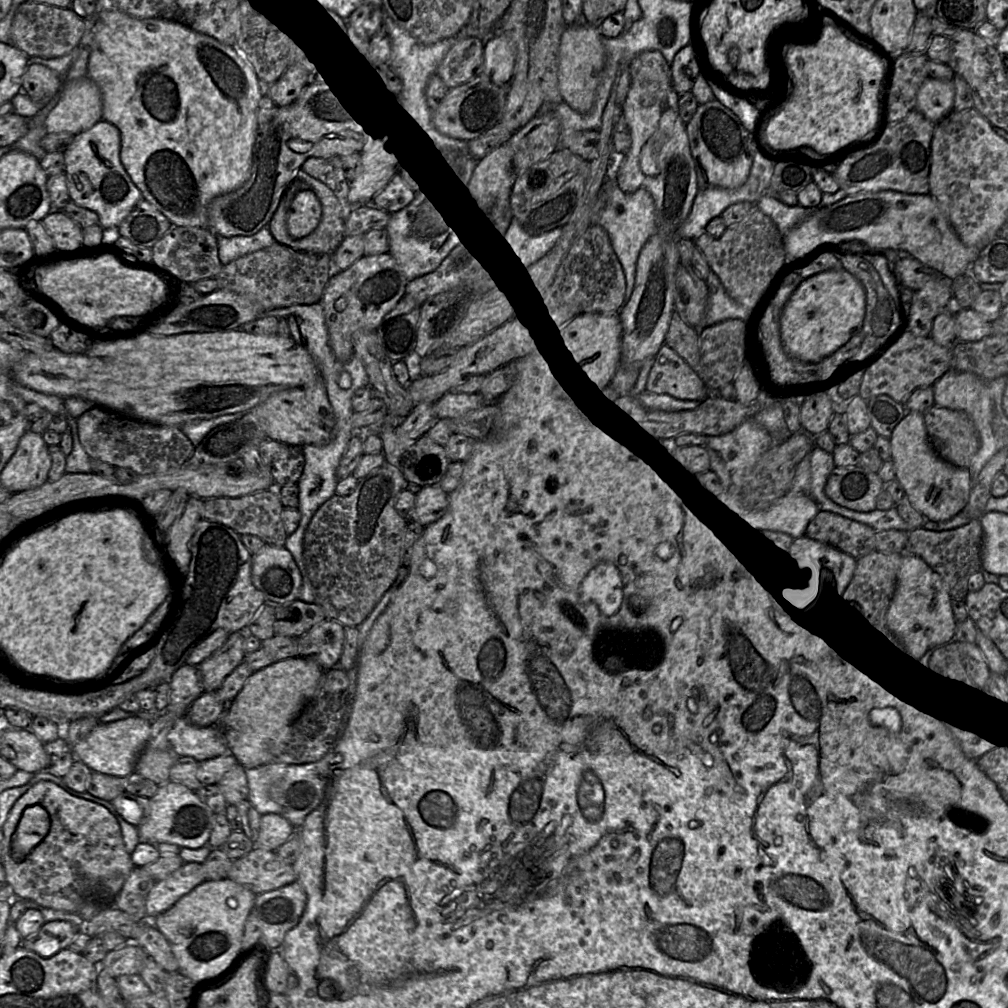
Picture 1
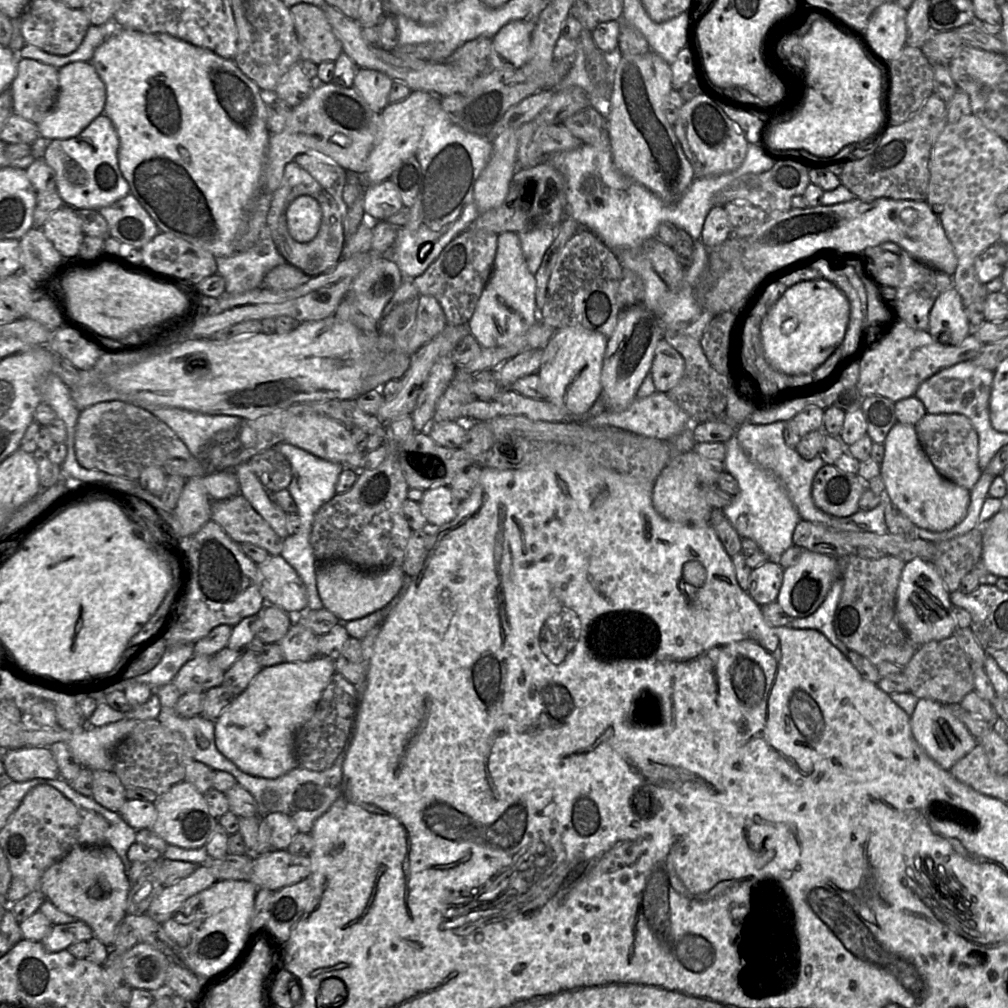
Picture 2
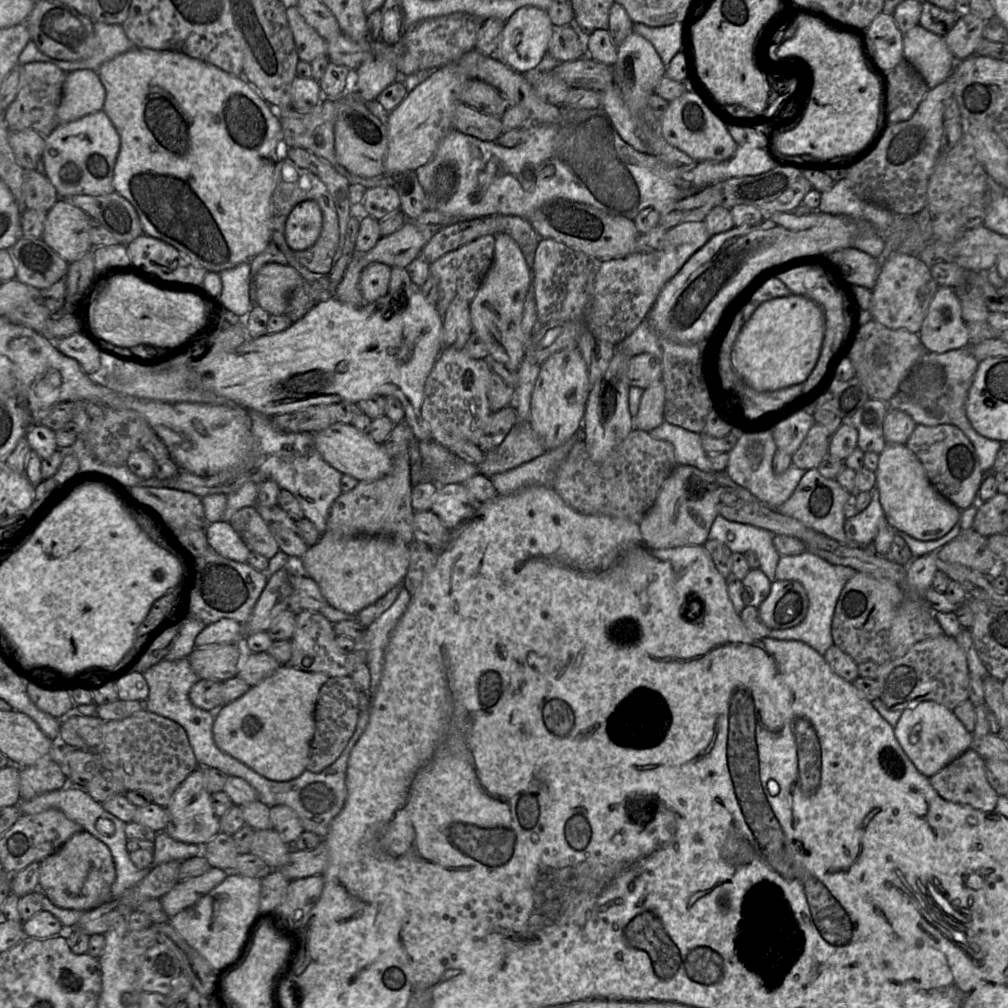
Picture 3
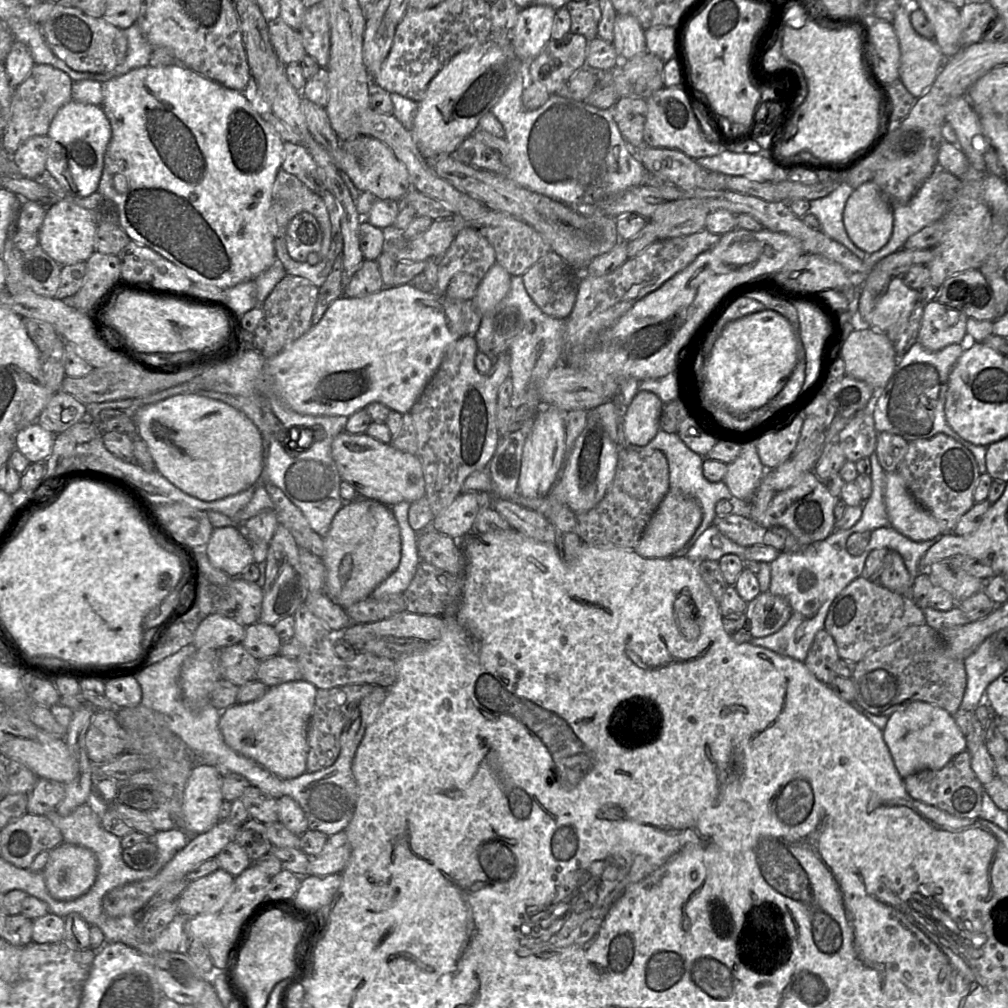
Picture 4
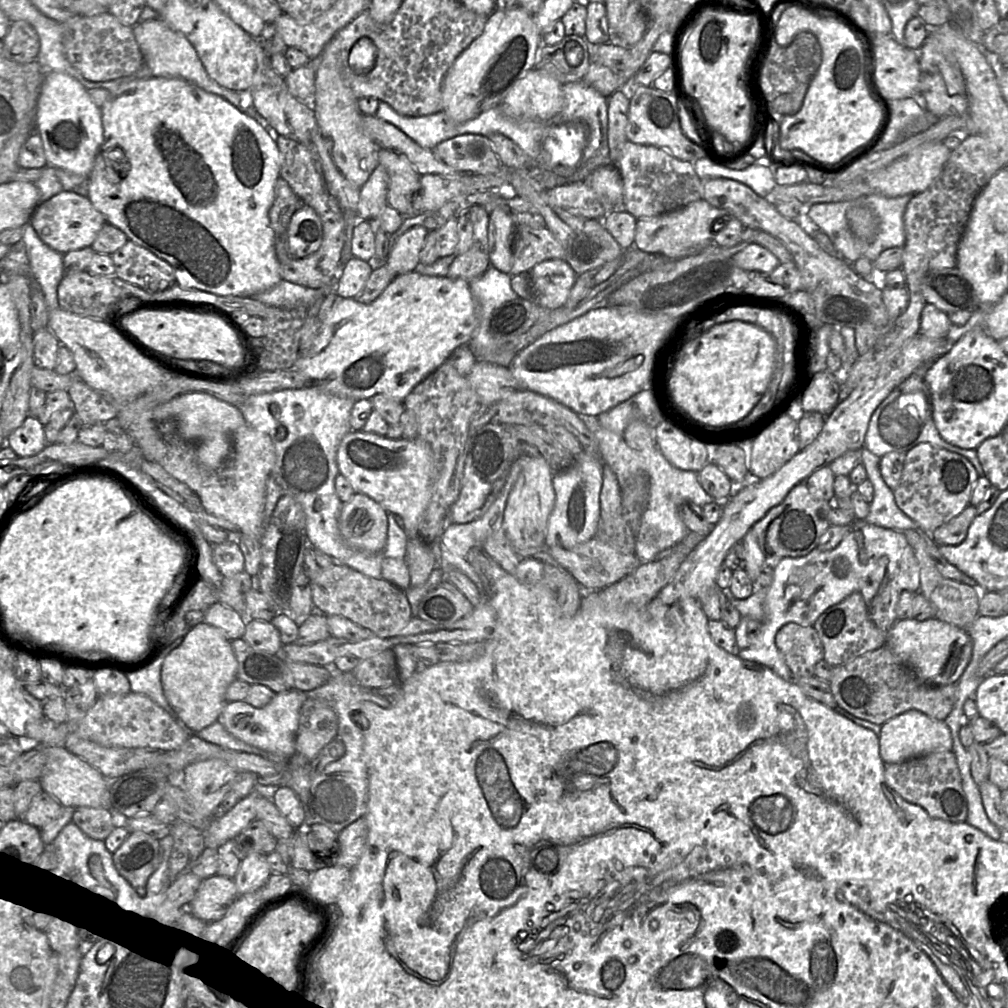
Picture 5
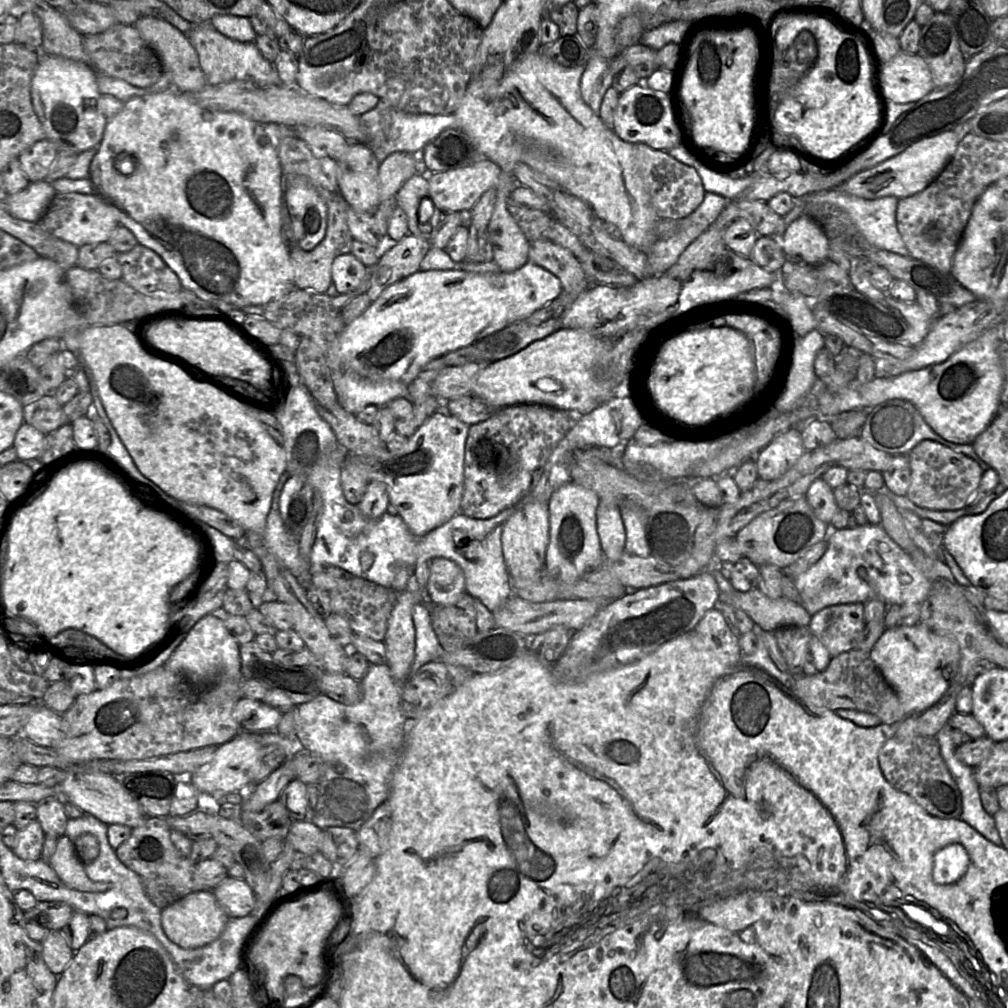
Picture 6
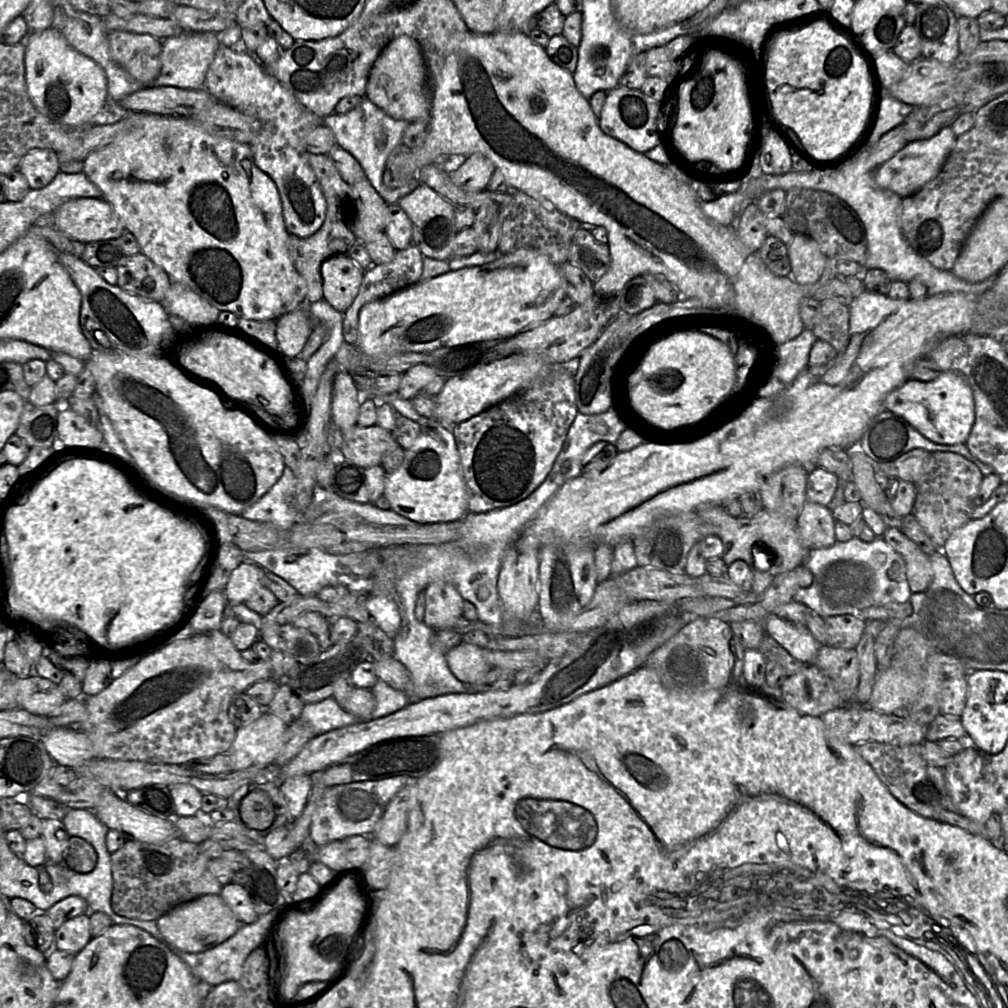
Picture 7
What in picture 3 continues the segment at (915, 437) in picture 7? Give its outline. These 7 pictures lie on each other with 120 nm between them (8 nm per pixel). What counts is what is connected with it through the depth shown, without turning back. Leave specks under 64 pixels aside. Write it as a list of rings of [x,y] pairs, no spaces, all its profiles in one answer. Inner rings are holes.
[[[968,347],[936,354],[926,352],[907,371],[895,395],[886,402],[888,409],[901,410],[917,425],[937,426],[949,424],[959,428],[972,443],[981,471],[992,470],[996,455],[1002,443],[985,438],[971,426],[966,415],[966,401],[979,361]]]

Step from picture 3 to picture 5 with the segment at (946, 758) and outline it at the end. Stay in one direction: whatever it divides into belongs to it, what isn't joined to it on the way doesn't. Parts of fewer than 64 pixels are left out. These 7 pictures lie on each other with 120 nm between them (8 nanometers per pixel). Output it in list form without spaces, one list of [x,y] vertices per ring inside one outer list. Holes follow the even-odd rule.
[[[914,709],[888,720],[880,731],[880,755],[884,763],[900,763],[936,751],[952,751],[952,747],[951,731],[945,721]]]

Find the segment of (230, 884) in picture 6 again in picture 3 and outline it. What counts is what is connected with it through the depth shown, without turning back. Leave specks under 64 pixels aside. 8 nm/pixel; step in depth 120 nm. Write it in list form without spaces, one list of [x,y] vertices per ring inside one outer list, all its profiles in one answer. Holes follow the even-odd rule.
[[[211,867],[201,876],[178,882],[172,890],[160,898],[164,912],[169,917],[173,917],[187,907],[194,905],[204,895],[221,884],[228,873],[226,870]]]

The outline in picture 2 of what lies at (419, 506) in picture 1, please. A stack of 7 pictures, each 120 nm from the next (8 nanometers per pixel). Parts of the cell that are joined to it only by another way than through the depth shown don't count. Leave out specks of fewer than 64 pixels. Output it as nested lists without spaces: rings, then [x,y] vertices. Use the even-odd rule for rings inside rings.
[[[440,486],[425,490],[419,504],[428,523],[441,526],[455,518],[461,501],[449,486]]]

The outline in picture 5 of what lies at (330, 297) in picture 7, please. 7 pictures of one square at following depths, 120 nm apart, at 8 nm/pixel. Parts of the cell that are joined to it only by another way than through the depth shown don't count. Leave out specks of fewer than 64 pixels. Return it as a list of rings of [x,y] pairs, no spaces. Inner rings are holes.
[[[352,256],[344,265],[340,279],[337,281],[336,293],[339,298],[354,298],[365,287],[375,265]]]

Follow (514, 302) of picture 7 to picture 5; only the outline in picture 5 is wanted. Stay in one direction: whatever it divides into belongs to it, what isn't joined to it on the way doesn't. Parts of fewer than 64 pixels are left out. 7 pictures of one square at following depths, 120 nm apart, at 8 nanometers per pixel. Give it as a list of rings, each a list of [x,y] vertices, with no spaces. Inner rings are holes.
[[[563,259],[543,261],[533,267],[528,275],[533,300],[546,309],[555,309],[567,303],[578,276]],[[412,271],[396,276],[369,304],[357,302],[354,298],[338,298],[326,315],[313,345],[298,356],[291,368],[309,378],[308,387],[317,387],[335,396],[358,401],[384,394],[404,401],[414,387],[440,367],[453,351],[472,340],[478,322],[478,306],[469,282]]]

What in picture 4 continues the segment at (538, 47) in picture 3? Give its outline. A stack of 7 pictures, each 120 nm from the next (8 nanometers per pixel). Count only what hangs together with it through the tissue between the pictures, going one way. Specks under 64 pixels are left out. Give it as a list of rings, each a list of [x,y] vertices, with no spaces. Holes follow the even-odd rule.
[[[530,5],[519,10],[515,25],[509,31],[517,57],[529,63],[551,39],[556,10],[548,5]]]

